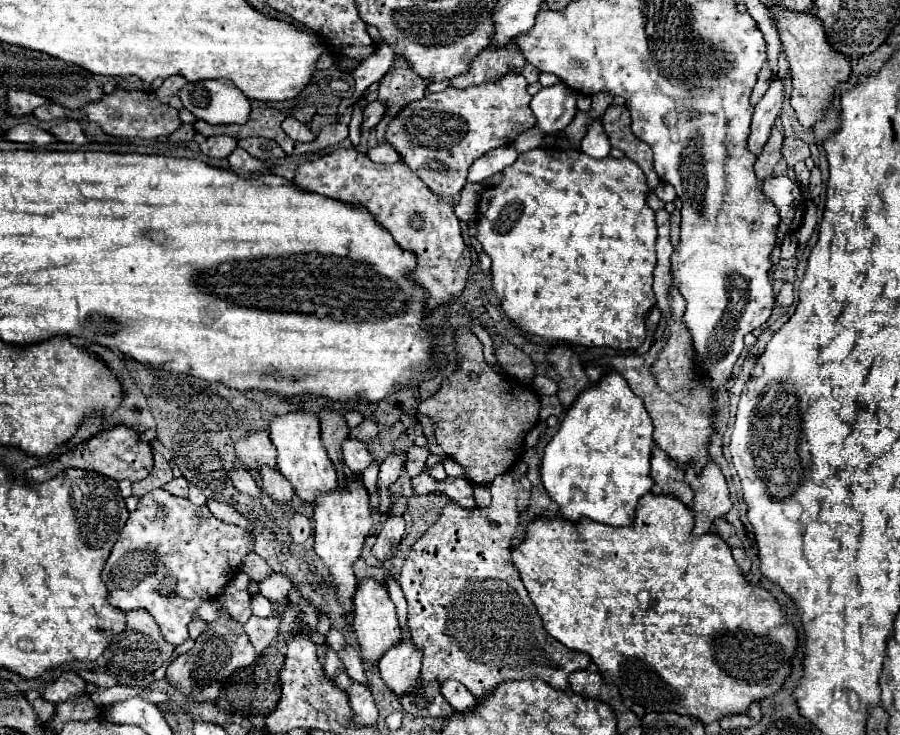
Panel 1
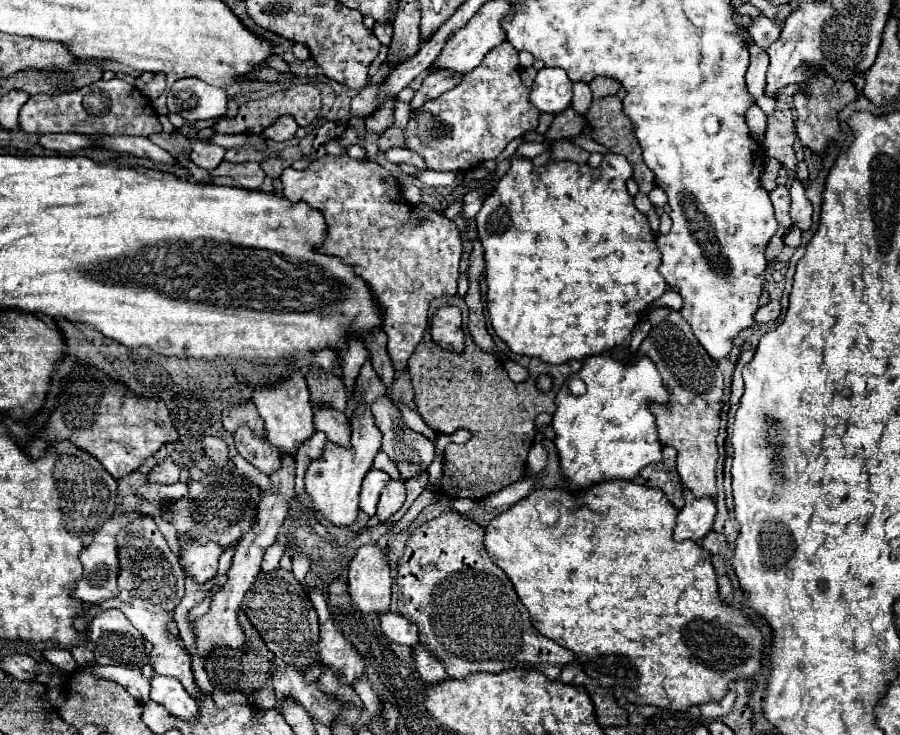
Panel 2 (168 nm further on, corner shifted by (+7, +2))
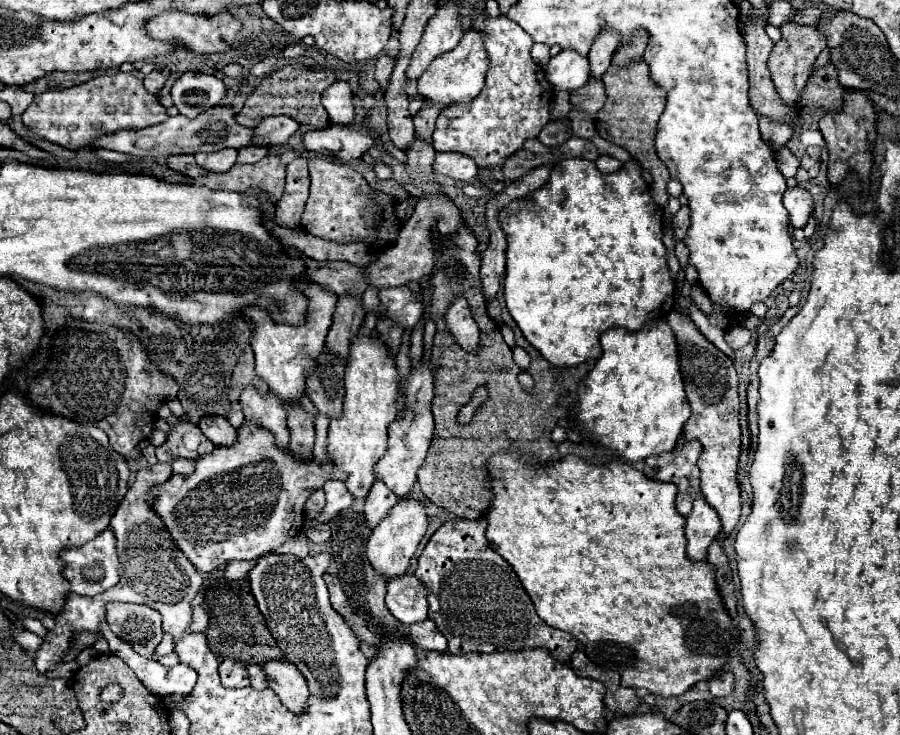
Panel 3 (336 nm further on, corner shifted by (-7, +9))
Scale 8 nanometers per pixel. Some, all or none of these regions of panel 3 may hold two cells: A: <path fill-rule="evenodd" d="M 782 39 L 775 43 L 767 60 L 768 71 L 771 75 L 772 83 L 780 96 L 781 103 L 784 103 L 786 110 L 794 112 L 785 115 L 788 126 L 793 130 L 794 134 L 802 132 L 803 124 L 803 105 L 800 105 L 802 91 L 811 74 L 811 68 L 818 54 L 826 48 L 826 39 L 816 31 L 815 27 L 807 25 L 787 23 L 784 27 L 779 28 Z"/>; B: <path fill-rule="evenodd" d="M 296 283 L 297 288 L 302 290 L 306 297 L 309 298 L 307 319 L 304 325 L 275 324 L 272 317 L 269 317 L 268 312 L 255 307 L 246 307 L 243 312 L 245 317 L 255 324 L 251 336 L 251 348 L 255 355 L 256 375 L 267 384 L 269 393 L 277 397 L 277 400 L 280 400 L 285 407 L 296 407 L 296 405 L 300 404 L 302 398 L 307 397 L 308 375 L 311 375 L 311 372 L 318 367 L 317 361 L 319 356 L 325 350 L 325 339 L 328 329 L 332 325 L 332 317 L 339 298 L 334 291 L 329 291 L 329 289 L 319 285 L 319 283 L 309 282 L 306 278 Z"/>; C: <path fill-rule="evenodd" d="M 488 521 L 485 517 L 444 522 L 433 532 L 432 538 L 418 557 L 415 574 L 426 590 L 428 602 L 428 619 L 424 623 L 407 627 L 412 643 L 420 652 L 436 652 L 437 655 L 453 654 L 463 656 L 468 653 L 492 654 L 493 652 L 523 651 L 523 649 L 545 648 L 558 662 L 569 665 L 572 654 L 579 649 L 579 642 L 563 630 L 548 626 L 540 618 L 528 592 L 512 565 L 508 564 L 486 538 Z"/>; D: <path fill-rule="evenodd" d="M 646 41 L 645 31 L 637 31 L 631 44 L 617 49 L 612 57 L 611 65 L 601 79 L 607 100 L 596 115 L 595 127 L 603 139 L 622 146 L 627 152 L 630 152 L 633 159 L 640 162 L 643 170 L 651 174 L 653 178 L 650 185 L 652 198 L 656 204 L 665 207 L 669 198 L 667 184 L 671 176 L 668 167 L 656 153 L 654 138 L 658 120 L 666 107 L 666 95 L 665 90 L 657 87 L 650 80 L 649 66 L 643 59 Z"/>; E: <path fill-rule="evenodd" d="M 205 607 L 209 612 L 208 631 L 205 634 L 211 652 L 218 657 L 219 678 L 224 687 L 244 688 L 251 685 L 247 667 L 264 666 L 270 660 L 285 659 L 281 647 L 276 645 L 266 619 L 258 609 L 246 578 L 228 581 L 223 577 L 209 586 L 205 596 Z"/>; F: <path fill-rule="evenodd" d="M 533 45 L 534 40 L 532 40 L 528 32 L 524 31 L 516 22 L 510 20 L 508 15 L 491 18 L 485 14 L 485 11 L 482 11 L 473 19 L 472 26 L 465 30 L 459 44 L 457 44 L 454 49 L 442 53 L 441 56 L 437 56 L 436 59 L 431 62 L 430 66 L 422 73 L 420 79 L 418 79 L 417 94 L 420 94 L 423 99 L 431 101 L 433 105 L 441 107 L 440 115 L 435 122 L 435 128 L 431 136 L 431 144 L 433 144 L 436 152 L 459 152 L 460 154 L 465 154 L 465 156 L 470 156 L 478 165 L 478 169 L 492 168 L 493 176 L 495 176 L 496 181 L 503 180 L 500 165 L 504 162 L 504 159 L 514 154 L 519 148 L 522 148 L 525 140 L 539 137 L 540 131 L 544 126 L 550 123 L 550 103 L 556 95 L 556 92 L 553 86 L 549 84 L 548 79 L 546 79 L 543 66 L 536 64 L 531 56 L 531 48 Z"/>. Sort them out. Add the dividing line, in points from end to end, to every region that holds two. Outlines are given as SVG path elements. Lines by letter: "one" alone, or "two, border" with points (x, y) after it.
A: one
B: one
C: two, border (428, 619), (445, 638), (449, 653)
D: two, border (642, 59), (635, 61), (629, 66), (610, 65)
E: two, border (219, 659), (222, 656), (228, 656), (246, 667)
F: two, border (471, 26), (485, 34), (488, 67), (483, 86), (472, 99), (449, 103), (441, 109)

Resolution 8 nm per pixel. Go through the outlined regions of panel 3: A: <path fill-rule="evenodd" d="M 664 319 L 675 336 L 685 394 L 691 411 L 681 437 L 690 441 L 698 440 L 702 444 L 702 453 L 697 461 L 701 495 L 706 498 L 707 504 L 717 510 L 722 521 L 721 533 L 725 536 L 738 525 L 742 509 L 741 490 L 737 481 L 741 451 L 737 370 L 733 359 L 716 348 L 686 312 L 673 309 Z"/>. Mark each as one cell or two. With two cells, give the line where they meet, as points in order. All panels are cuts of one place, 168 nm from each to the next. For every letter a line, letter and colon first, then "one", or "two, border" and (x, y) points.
A: one

